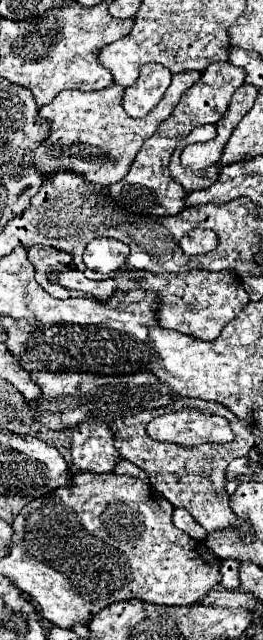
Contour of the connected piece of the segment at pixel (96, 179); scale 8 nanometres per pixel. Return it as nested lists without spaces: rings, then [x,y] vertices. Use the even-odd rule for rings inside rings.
[[[182,71],[182,73],[176,73],[174,79],[172,79],[172,85],[168,87],[168,91],[166,91],[166,95],[162,97],[162,101],[160,101],[160,103],[150,111],[150,115],[146,115],[144,119],[132,119],[130,115],[126,115],[126,111],[122,109],[124,89],[122,89],[120,85],[116,85],[116,83],[112,83],[112,85],[100,89],[100,91],[62,91],[62,93],[58,93],[58,97],[56,97],[52,103],[40,107],[40,117],[50,121],[52,133],[50,133],[50,137],[38,147],[38,151],[36,151],[36,157],[40,159],[40,161],[38,161],[38,171],[40,171],[44,177],[48,177],[48,175],[54,173],[54,171],[70,169],[70,171],[74,171],[74,173],[78,173],[78,175],[84,175],[90,183],[96,183],[96,185],[108,187],[108,185],[118,183],[118,181],[128,173],[128,169],[130,169],[130,165],[132,165],[136,153],[138,153],[140,147],[142,147],[142,143],[144,143],[148,137],[152,137],[152,133],[158,129],[158,125],[160,125],[164,119],[170,117],[170,113],[172,113],[174,107],[178,105],[180,95],[182,95],[186,89],[190,89],[190,85],[194,85],[194,83],[200,79],[200,75],[202,75],[202,73],[198,73],[198,71],[186,71],[186,73]]]

